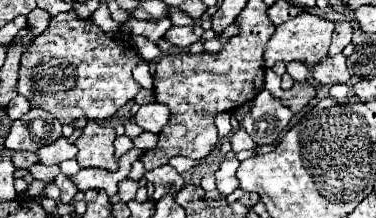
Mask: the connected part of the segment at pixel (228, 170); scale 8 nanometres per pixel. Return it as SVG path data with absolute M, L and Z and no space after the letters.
M229 156L229 158L225 158L221 164L219 164L219 168L217 168L217 172L215 172L215 178L217 178L217 190L221 192L221 194L231 194L233 190L237 190L239 188L239 180L237 180L237 176L235 176L235 170L239 168L239 160L235 158L235 156Z

